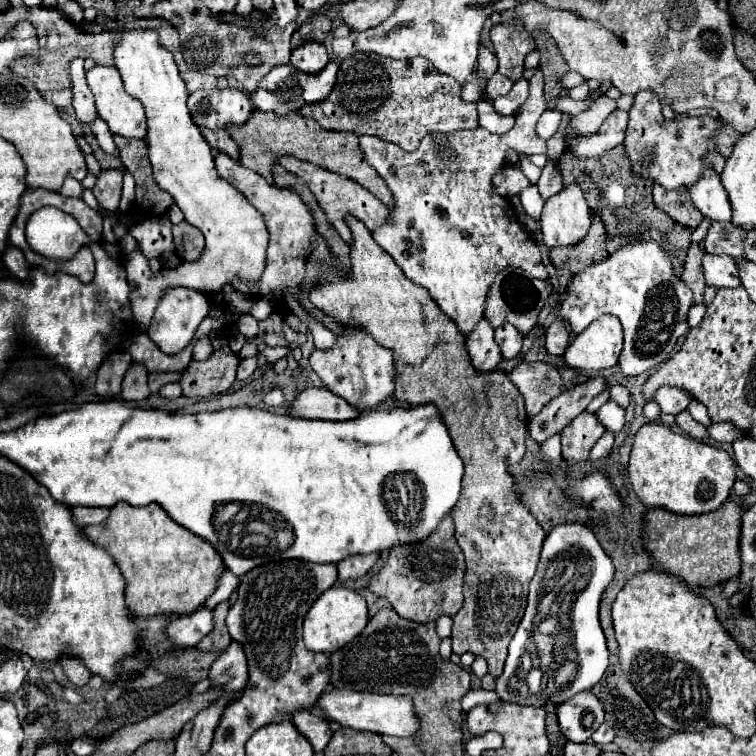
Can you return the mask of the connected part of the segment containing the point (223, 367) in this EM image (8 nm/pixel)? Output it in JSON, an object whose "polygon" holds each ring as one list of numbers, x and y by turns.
{"polygon":[[230,347,214,351,206,361,192,361,190,369,182,377,182,394,186,397,204,399,216,393,224,393,236,379,236,367,240,359]]}

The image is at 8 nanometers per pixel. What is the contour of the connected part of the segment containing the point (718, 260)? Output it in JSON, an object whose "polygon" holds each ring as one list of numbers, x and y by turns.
{"polygon":[[704,255,702,275,708,287,740,287,736,261,728,255]]}

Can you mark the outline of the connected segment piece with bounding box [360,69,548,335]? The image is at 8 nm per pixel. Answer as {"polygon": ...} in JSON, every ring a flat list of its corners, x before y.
{"polygon":[[540,69,534,71,530,79,528,99,520,105,516,115,516,125,506,135,492,135,482,127,470,131,452,131,428,135,414,153,402,151,398,145,362,135,360,147,368,159,368,163,378,171,378,175,386,181,390,191,394,193,396,205,390,209,390,221,376,229,374,241,400,265,402,273,416,285,428,289,430,297,438,303,440,311,452,317,458,323,462,335,468,335,472,327,484,317,484,301,488,297,492,279,504,267,521,268,528,279,548,279,548,267,542,263,540,251,530,239,530,233,524,231,516,217,514,205,500,197,492,187,492,175,506,163,506,151,514,149,520,155,546,153,546,141,540,139,534,131,538,117,544,113,544,75]]}

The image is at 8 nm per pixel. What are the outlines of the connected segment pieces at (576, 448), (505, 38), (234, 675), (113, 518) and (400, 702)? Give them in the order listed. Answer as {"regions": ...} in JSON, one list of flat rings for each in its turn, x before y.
{"regions":[[[584,411,572,425,562,431,562,455,568,461,586,461,594,443,602,437,606,427,598,421,596,415]],[[500,23,492,27,490,39,500,61,498,73,516,83,522,77,526,55,534,49,534,39,526,31,520,31,514,23]],[[232,641,232,645,214,661,210,669,212,687,222,687,224,691,240,691,248,683,248,663,244,649,240,643]],[[118,503,110,509,108,521,84,527,84,535,92,543,112,551,126,577,126,603,134,617,194,613,216,591,218,579,226,569,220,553,206,539,180,527,158,503,146,507]],[[332,689,320,695,318,707,324,715,342,727,350,727,354,731,370,731,378,735,394,735,394,737,416,737,420,731,420,717,416,715,414,703,404,695,382,695,368,691,352,691,352,689]]]}

